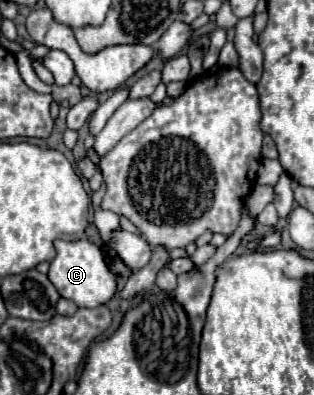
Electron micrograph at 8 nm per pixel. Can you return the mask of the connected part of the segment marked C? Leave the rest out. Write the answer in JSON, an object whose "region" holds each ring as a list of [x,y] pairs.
{"region":[[[56,239],[54,249],[56,257],[50,261],[48,277],[64,299],[74,301],[78,307],[98,307],[112,299],[112,295],[116,293],[116,279],[106,267],[102,251],[94,243],[90,243],[88,239],[78,241]]]}

